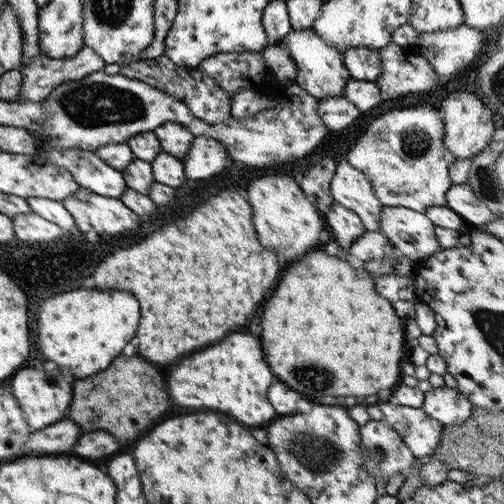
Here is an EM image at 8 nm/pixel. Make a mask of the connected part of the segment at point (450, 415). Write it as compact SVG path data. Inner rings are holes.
M446 385L433 387L424 392L421 410L437 422L445 425L460 425L471 416L472 404L458 389Z

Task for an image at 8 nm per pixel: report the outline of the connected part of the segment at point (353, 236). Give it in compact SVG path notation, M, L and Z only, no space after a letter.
M335 201L329 205L322 216L325 219L325 224L331 228L333 238L341 248L342 254L365 231L361 220L354 212Z

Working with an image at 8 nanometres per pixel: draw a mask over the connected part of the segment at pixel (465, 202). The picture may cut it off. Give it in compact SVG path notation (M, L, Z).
M467 182L452 184L448 188L444 206L475 227L488 226L496 220L496 215L473 194Z

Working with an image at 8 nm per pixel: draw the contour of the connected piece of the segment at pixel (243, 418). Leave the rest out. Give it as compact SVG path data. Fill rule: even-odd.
M231 332L219 344L175 362L165 382L171 400L179 406L223 412L249 426L261 426L279 416L265 398L267 386L273 382L273 374L263 362L259 342L247 334Z

